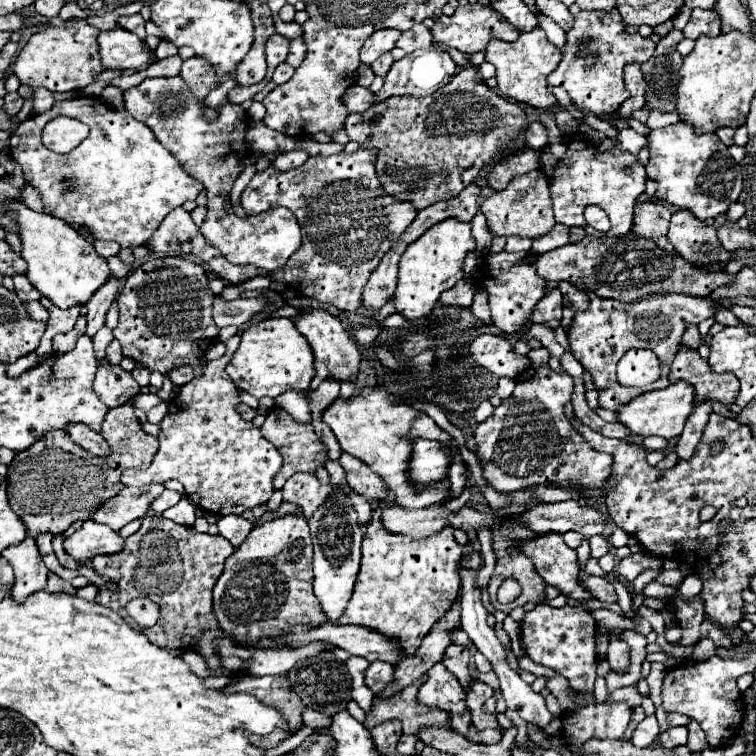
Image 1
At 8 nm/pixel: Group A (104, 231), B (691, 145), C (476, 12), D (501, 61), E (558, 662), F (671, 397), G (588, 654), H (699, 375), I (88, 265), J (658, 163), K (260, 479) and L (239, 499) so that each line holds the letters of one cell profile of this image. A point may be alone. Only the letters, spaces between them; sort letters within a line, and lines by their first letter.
A
B J
C
D
E G
F
H
I
K L

